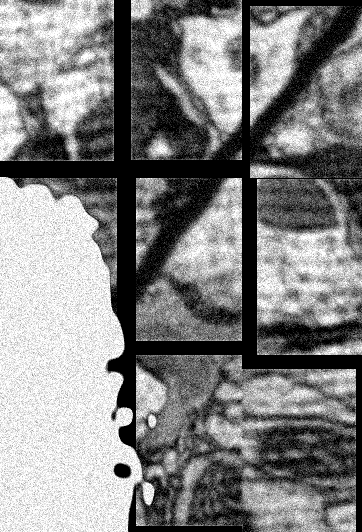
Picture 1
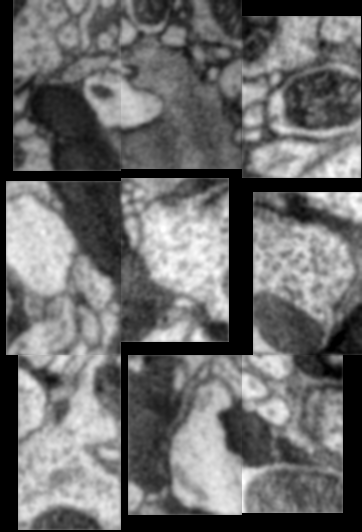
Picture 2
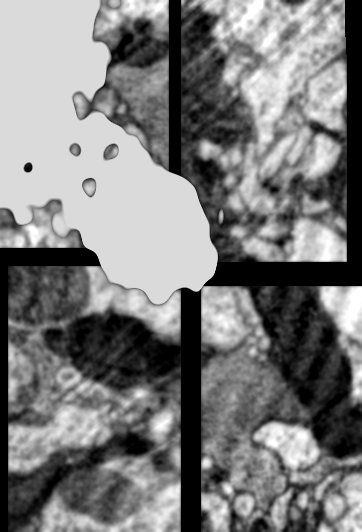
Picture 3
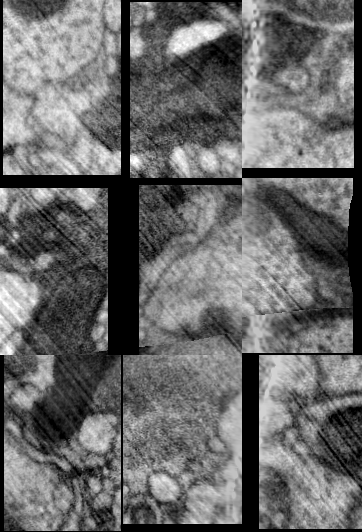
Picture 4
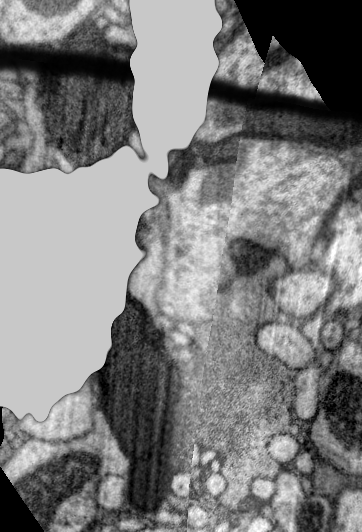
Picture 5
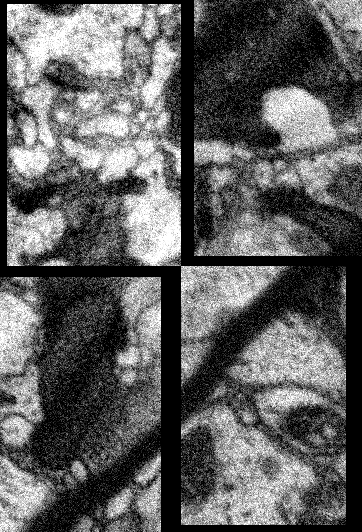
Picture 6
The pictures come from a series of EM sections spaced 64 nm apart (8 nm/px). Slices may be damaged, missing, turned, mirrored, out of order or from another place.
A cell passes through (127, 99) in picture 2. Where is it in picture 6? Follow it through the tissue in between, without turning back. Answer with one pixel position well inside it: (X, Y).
(78, 469)

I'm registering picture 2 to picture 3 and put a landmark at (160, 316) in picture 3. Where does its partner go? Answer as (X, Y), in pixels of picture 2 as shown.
(201, 470)

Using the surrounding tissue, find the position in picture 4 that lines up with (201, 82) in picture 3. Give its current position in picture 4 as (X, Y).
(137, 103)

